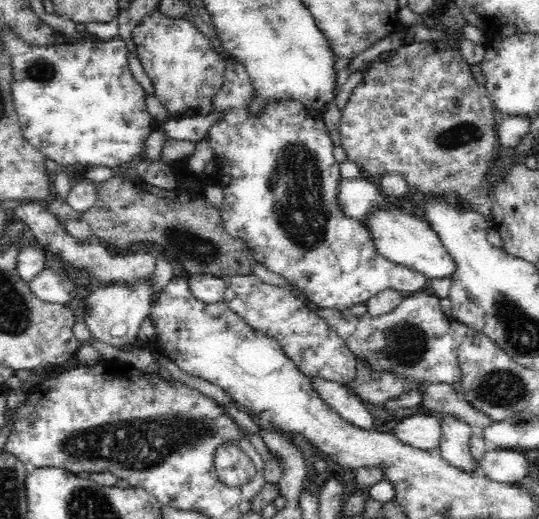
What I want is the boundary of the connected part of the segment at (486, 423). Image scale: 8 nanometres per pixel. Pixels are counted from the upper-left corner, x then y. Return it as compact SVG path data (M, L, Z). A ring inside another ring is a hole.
M428 385L422 404L426 411L439 412L454 417L456 422L464 422L479 432L494 425L495 419L488 413L477 409L462 393L450 385Z

